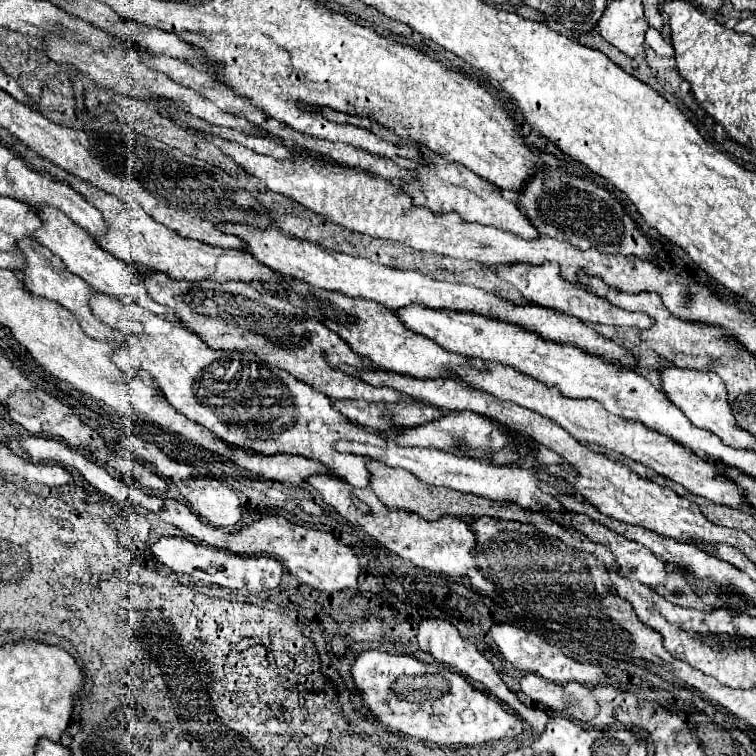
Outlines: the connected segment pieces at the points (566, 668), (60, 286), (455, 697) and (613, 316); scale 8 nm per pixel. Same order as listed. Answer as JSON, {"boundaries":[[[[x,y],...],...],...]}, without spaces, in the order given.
{"boundaries":[[[[493,622],[491,624],[491,630],[489,630],[489,636],[493,638],[493,642],[499,646],[499,650],[503,652],[503,656],[507,656],[507,660],[523,670],[523,672],[535,672],[551,682],[557,682],[557,684],[567,684],[567,682],[579,682],[579,684],[587,684],[587,686],[597,686],[597,684],[603,684],[609,676],[603,672],[603,668],[599,668],[597,664],[587,664],[587,662],[577,662],[569,656],[565,656],[555,644],[549,644],[545,642],[539,634],[535,632],[529,632],[529,630],[523,630],[523,628],[517,628],[513,624],[507,624],[507,622]]],[[[31,238],[21,240],[19,248],[21,248],[21,252],[25,254],[25,260],[27,260],[27,266],[25,266],[23,274],[25,274],[25,284],[27,284],[27,288],[29,288],[29,292],[33,296],[41,296],[41,298],[59,302],[63,308],[67,308],[69,312],[73,312],[75,316],[79,316],[79,322],[83,324],[83,330],[87,332],[87,336],[91,336],[95,340],[121,342],[125,338],[121,332],[115,332],[115,328],[109,328],[107,324],[103,324],[93,314],[89,302],[91,302],[91,296],[95,296],[95,288],[91,284],[83,282],[79,276],[67,272],[65,264],[63,264],[63,260],[59,260],[59,256],[55,256],[49,248],[43,248],[39,242],[35,242]]],[[[367,650],[355,658],[351,678],[361,704],[369,714],[379,716],[375,718],[379,724],[387,724],[391,732],[403,732],[407,740],[423,740],[423,744],[429,744],[433,750],[479,746],[489,740],[515,738],[523,732],[523,722],[515,714],[509,714],[499,702],[475,690],[461,674],[453,674],[439,664],[425,664],[413,656],[391,656],[379,650]]],[[[543,262],[543,264],[501,264],[501,266],[495,268],[495,274],[501,280],[509,282],[511,286],[515,286],[525,296],[525,300],[529,300],[533,304],[543,304],[547,308],[555,308],[559,312],[567,312],[569,316],[575,316],[581,322],[599,322],[599,324],[635,326],[635,328],[649,328],[651,326],[651,318],[647,314],[621,310],[621,308],[613,306],[611,302],[607,302],[605,298],[599,298],[599,296],[583,290],[581,286],[575,286],[575,284],[563,280],[561,274],[559,274],[559,264],[557,262]]]]}

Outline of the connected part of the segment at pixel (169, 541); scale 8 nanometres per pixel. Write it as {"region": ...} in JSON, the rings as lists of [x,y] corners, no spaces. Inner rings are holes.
{"region":[[[163,536],[151,546],[151,552],[153,552],[155,560],[159,560],[161,564],[165,564],[167,568],[171,568],[175,572],[185,570],[185,574],[189,574],[195,580],[219,584],[225,588],[237,588],[237,590],[245,588],[245,590],[261,592],[267,588],[275,588],[281,582],[281,572],[283,572],[281,564],[275,558],[261,556],[261,554],[253,554],[253,556],[229,554],[229,552],[217,550],[213,546],[195,544],[183,536]]]}

